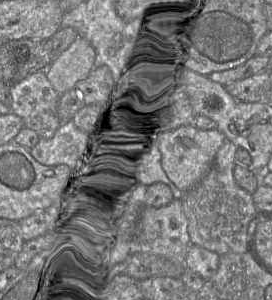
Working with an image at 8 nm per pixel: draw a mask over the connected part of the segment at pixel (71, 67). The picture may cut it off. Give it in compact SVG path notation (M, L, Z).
M78 36L47 67L47 78L55 90L64 94L78 86L91 73L95 59L93 46L85 38Z

